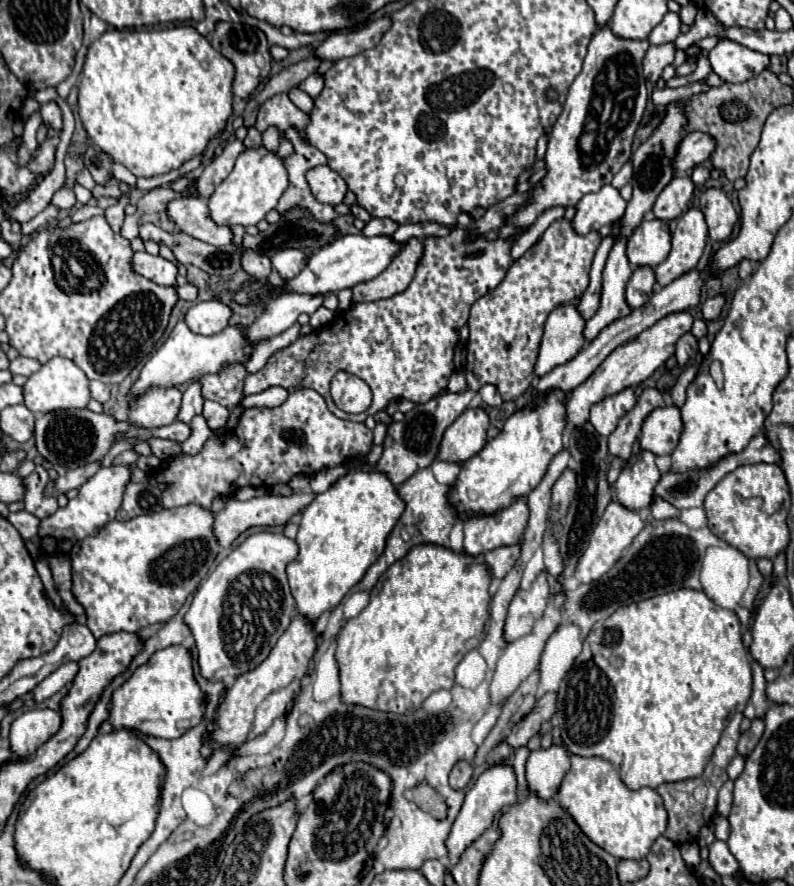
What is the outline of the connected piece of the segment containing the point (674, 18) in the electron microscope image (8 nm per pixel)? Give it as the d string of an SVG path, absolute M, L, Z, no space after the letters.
M668 12L664 16L664 20L650 32L648 36L648 42L650 44L666 44L666 42L674 42L676 36L680 34L680 16L674 14L674 12Z

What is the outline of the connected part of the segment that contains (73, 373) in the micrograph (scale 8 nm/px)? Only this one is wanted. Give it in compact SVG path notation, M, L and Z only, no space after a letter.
M56 356L46 364L42 364L42 368L32 376L28 376L28 380L24 382L22 386L24 406L34 414L46 414L52 410L68 410L68 408L86 408L90 400L88 382L90 380L86 378L86 374L72 360Z

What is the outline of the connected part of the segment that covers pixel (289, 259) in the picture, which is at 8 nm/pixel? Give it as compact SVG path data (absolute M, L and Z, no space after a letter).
M280 250L272 258L272 266L280 274L280 278L290 280L306 266L306 254L302 250Z

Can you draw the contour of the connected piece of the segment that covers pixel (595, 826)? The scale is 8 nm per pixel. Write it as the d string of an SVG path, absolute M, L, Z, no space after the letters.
M572 756L572 766L564 774L558 800L572 814L582 832L618 860L646 858L652 842L666 830L666 810L660 794L652 788L630 790L620 780L618 770L604 758Z

